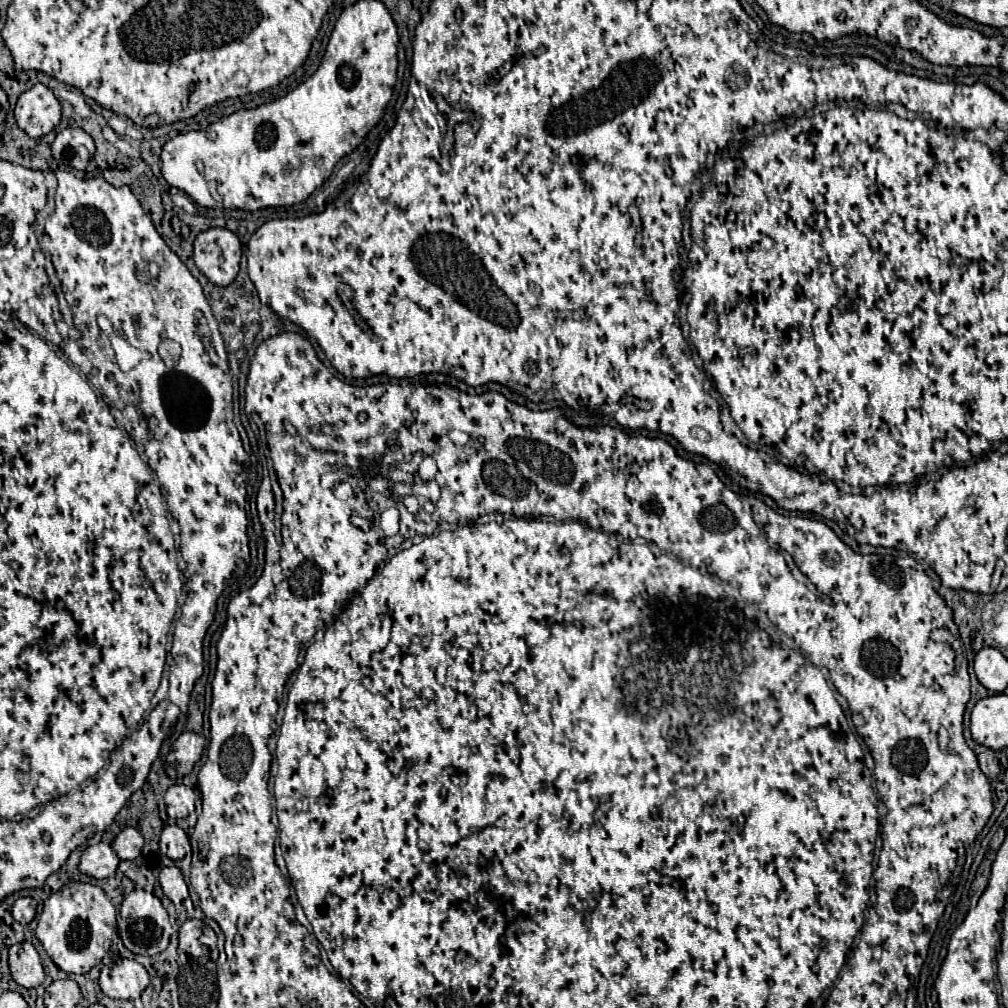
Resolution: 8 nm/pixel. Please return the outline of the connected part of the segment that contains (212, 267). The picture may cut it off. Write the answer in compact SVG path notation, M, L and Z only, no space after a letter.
M210 228L194 242L194 262L198 270L216 286L228 286L238 276L242 256L240 240L228 228Z

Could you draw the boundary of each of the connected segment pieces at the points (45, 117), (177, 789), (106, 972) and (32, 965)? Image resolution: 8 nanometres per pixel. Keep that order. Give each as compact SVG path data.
M34 84L30 90L20 94L14 108L14 118L18 128L36 140L60 124L60 102L50 88L44 84Z
M184 784L170 786L166 790L166 796L164 796L170 822L186 820L188 816L192 816L192 812L194 812L194 800L196 800L196 794L192 792L192 788L188 788Z
M118 960L100 970L100 990L114 1000L138 1000L150 984L150 976L136 960Z
M30 942L14 944L10 948L10 972L24 988L38 988L46 978L40 956Z

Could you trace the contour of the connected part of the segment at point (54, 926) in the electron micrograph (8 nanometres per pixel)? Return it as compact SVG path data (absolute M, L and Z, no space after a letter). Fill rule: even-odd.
M72 882L44 902L36 938L52 962L68 974L86 974L102 962L116 934L116 910L102 888L86 882Z

